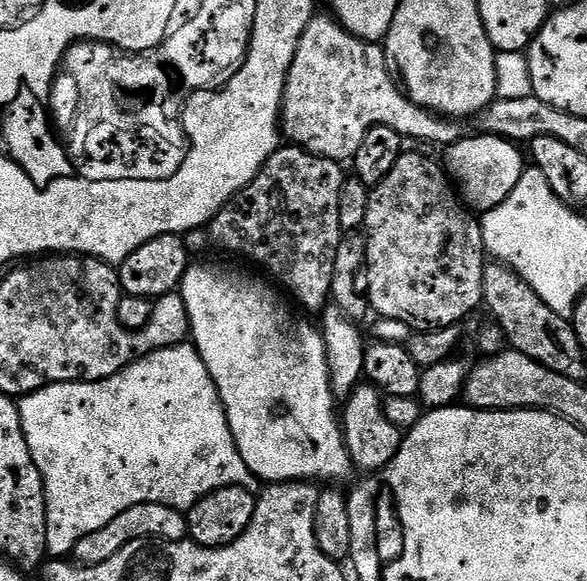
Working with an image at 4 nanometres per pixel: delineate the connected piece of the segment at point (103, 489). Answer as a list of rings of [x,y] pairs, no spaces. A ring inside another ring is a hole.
[[[195,345],[171,346],[165,350],[155,350],[137,362],[131,362],[124,370],[114,376],[103,378],[100,382],[59,382],[53,386],[44,386],[33,394],[25,394],[19,399],[22,432],[26,436],[26,444],[30,444],[30,456],[34,456],[34,464],[38,464],[38,472],[42,472],[42,484],[46,496],[46,548],[53,559],[60,560],[75,551],[78,540],[82,536],[90,536],[90,532],[98,532],[98,528],[106,528],[114,516],[126,512],[126,508],[134,508],[138,504],[162,504],[181,512],[187,512],[202,496],[227,486],[241,486],[256,492],[261,489],[261,479],[246,468],[242,456],[236,447],[234,436],[230,432],[228,417],[220,399],[218,388],[196,350]]]

